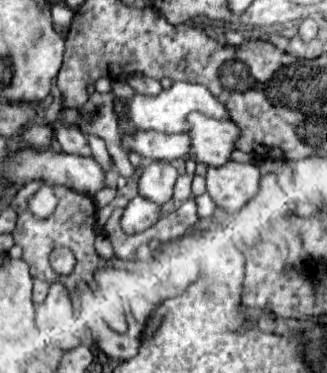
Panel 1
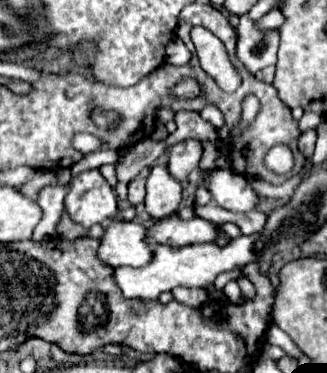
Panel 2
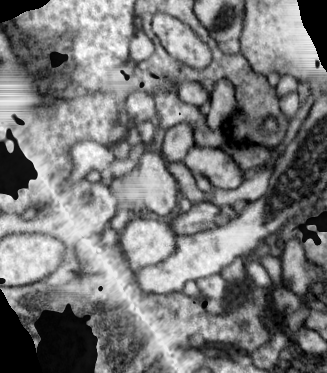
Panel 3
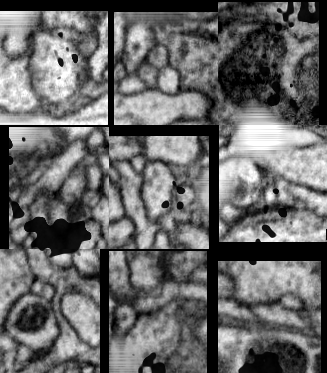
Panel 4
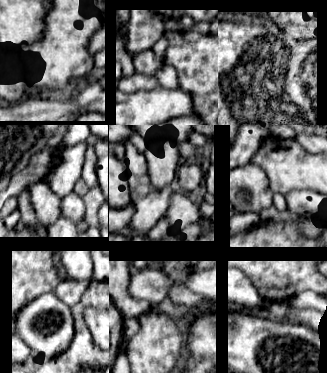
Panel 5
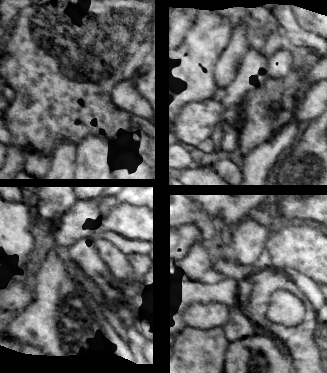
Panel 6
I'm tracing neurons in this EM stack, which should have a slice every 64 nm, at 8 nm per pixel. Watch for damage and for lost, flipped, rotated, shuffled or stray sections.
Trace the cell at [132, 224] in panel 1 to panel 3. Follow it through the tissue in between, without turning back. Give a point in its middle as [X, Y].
[177, 139]

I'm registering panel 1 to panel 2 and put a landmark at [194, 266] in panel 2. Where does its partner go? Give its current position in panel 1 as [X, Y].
[134, 108]

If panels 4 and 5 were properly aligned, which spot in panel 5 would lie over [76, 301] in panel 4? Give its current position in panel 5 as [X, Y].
[98, 303]

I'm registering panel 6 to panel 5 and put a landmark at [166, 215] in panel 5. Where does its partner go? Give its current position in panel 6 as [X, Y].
[206, 199]

